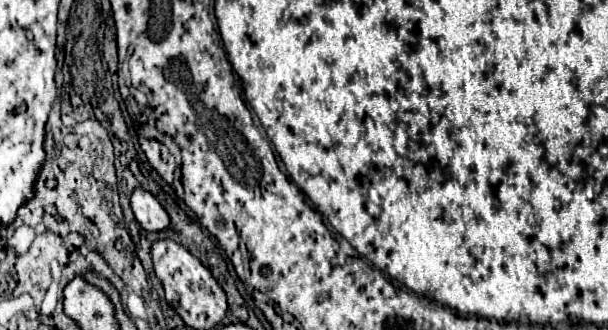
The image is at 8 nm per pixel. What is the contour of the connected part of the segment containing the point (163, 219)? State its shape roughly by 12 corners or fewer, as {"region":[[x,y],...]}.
{"region":[[136,187],[130,207],[146,231],[168,229],[170,217],[150,191]]}

